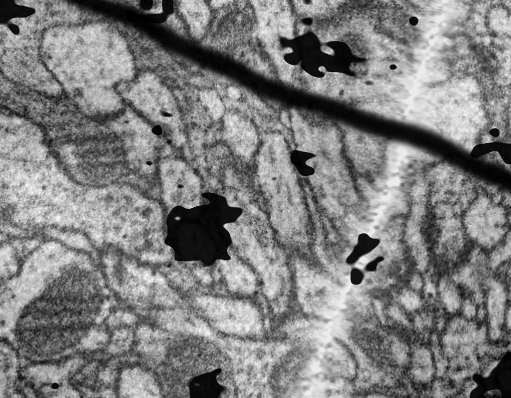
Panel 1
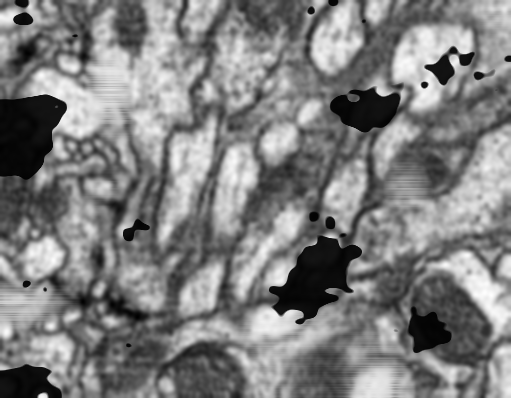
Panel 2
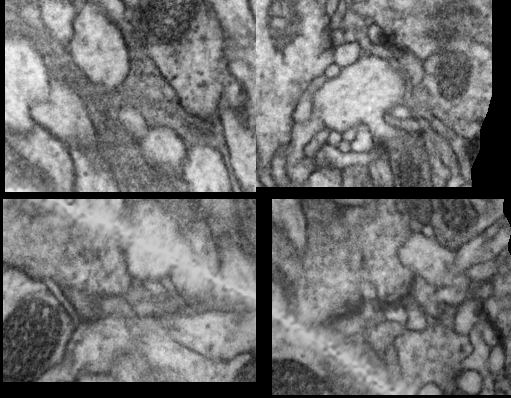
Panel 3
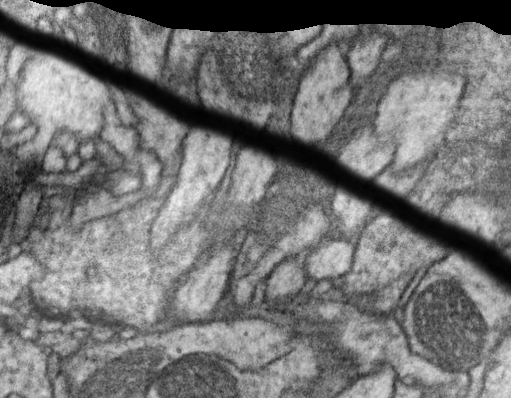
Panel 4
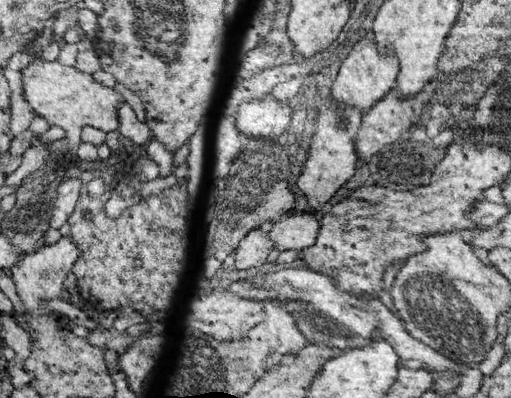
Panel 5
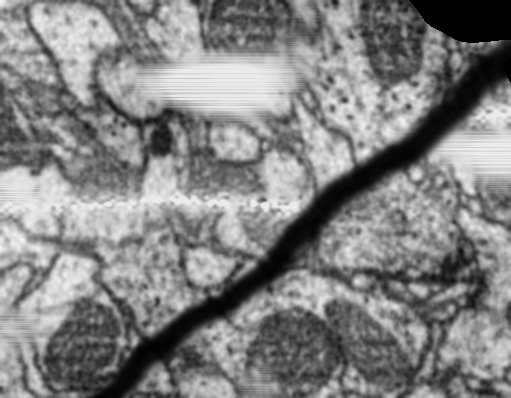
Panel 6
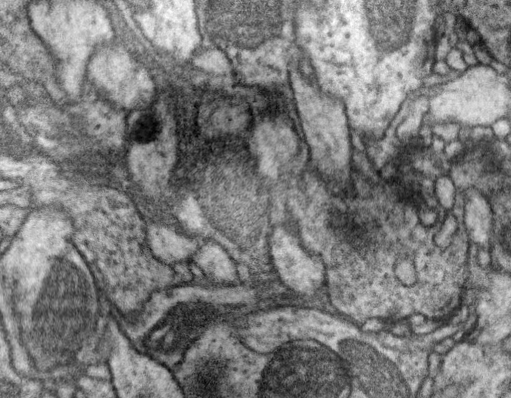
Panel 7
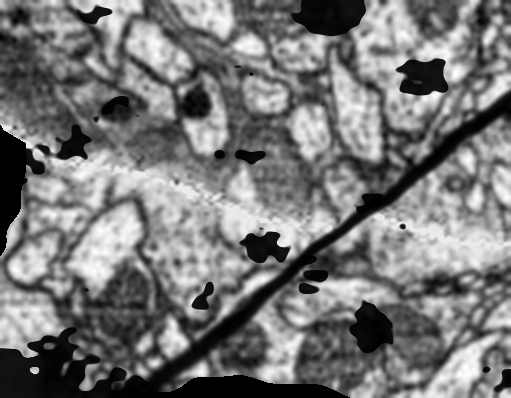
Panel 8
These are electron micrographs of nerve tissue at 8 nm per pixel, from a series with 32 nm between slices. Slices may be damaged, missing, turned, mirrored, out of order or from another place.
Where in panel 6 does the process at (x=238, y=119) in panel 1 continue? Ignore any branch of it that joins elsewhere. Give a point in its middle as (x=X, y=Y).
(x=231, y=142)

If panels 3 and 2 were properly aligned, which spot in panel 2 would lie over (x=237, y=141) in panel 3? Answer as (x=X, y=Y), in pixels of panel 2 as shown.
(x=206, y=135)

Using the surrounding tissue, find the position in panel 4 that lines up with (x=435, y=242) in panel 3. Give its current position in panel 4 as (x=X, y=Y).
(x=9, y=260)

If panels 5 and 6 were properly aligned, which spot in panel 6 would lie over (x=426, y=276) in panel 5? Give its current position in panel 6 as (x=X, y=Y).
(x=94, y=307)

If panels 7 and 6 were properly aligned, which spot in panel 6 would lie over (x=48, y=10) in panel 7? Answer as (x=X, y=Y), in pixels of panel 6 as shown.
(x=46, y=7)

